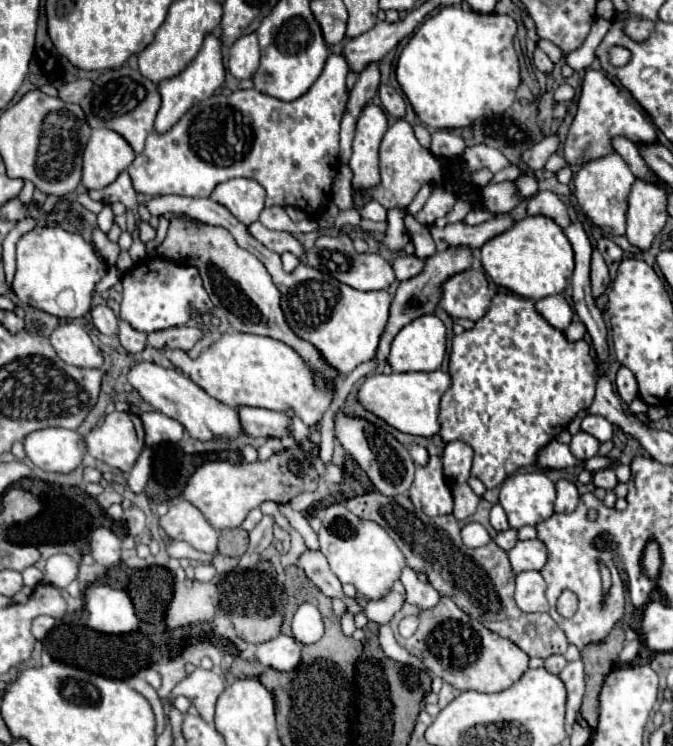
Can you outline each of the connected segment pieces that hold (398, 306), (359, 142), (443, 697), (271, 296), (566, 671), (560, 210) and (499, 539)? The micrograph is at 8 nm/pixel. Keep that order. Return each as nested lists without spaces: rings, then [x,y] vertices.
[[[452,247],[452,249],[446,249],[442,253],[436,253],[432,257],[426,259],[426,267],[420,275],[408,279],[408,281],[402,281],[396,289],[396,295],[392,299],[392,307],[390,307],[390,319],[388,319],[388,325],[380,337],[380,345],[378,345],[378,351],[376,351],[376,359],[382,363],[388,359],[388,353],[390,353],[390,343],[392,339],[396,337],[396,333],[408,325],[412,319],[420,317],[420,315],[426,315],[426,313],[434,313],[436,305],[438,305],[438,299],[440,299],[440,283],[460,271],[466,271],[468,267],[472,267],[474,263],[474,253],[472,249],[468,247]]]
[[[368,103],[358,115],[354,151],[350,157],[350,169],[354,173],[354,189],[370,189],[380,183],[378,173],[378,147],[388,129],[386,113],[382,107]]]
[[[444,683],[442,685],[442,691],[440,691],[440,709],[444,709],[454,697],[458,697],[460,695],[460,691],[456,689],[456,687],[452,687],[452,685],[448,685],[448,683]]]
[[[172,217],[168,235],[162,241],[162,245],[156,249],[156,253],[164,255],[166,259],[188,259],[188,263],[196,263],[196,267],[200,267],[204,287],[206,287],[214,307],[220,309],[216,313],[220,313],[220,317],[226,317],[236,331],[266,335],[266,337],[286,343],[328,385],[334,385],[334,381],[340,377],[340,373],[324,361],[324,357],[312,343],[300,339],[292,331],[292,327],[288,325],[284,311],[280,307],[282,295],[276,289],[276,285],[272,283],[266,267],[252,253],[238,247],[236,241],[232,239],[232,235],[228,231],[224,231],[224,227],[188,223],[188,221],[180,221],[180,219]]]
[[[570,661],[562,671],[560,671],[560,679],[564,681],[566,689],[568,689],[568,703],[566,703],[566,725],[568,729],[574,725],[576,715],[580,711],[580,703],[582,703],[582,695],[584,695],[584,663],[578,661]]]
[[[538,191],[532,199],[528,199],[528,215],[544,215],[554,219],[560,227],[570,223],[570,215],[566,205],[552,191]]]
[[[500,531],[494,541],[496,541],[504,551],[510,551],[510,549],[514,547],[514,543],[518,541],[518,537],[516,537],[516,531]]]

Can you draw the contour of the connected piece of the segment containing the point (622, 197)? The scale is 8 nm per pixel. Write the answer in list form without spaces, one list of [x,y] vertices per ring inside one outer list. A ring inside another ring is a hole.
[[[610,153],[582,165],[582,169],[574,175],[574,195],[578,205],[594,225],[598,225],[604,231],[610,231],[612,235],[626,235],[624,213],[634,179],[636,177],[630,171],[628,163],[618,153]]]

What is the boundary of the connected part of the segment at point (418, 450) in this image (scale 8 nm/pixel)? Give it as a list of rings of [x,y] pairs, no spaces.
[[[412,443],[412,445],[408,445],[408,451],[410,451],[410,455],[412,455],[414,463],[418,463],[418,465],[424,465],[424,463],[428,463],[428,451],[426,451],[424,447],[420,447],[418,443]]]

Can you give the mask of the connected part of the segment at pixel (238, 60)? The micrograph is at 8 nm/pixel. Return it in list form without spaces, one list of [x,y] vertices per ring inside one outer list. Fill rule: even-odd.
[[[256,33],[242,35],[228,47],[230,63],[228,69],[236,79],[248,79],[254,75],[258,61],[260,61],[260,49],[258,49],[258,39]]]

